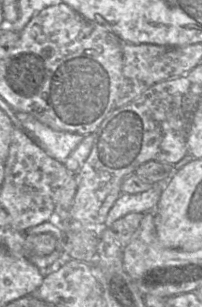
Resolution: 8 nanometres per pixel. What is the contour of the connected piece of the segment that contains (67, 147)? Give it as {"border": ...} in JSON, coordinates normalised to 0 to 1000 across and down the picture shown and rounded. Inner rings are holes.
{"border":[[[79,365],[79,381],[104,397],[114,423],[188,476],[302,531],[322,528],[416,446],[381,433],[262,423],[124,365]]]}

